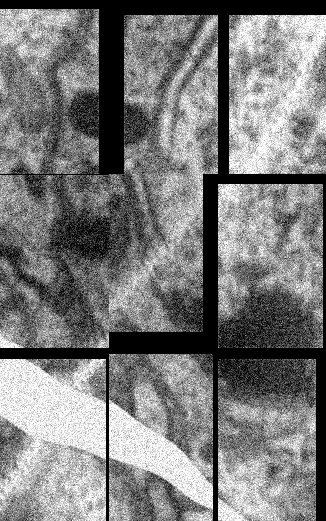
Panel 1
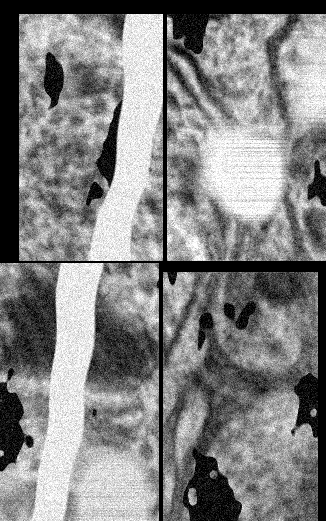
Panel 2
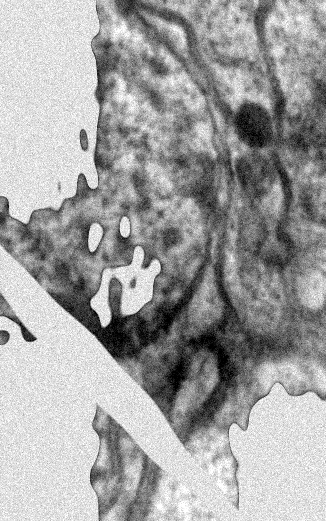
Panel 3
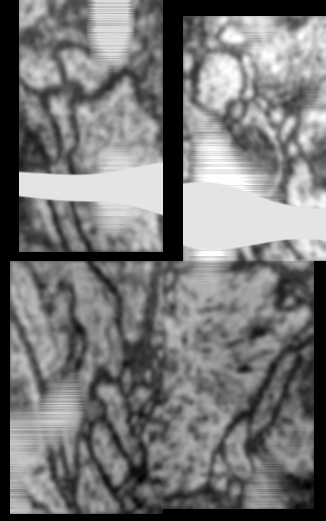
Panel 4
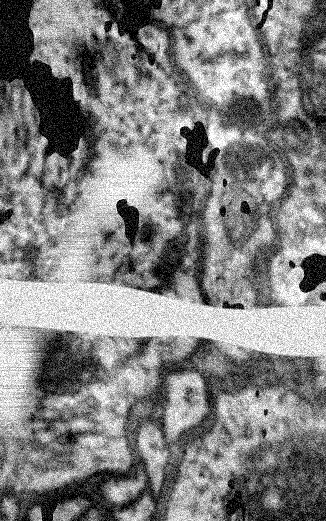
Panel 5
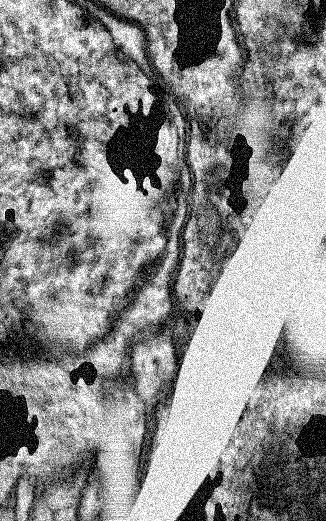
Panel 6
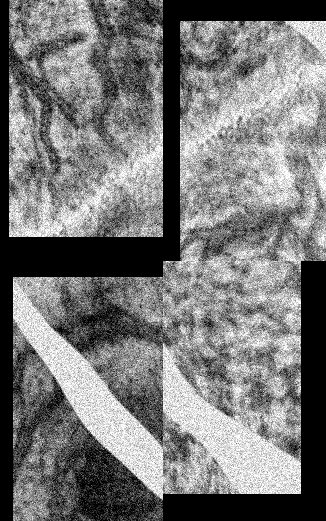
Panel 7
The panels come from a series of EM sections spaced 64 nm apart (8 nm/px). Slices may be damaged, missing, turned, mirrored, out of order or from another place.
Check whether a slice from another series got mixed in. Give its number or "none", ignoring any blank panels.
4

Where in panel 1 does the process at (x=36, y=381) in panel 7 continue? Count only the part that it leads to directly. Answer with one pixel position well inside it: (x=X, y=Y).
(x=148, y=409)

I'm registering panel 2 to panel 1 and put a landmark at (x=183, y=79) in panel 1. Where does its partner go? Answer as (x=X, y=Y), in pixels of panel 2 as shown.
(x=211, y=115)

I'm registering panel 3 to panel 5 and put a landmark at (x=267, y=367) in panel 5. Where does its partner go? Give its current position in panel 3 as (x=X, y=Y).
(x=290, y=328)

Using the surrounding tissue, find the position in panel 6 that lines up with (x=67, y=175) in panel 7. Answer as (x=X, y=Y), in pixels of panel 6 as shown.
(x=199, y=193)

